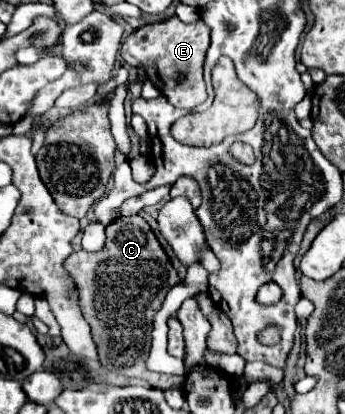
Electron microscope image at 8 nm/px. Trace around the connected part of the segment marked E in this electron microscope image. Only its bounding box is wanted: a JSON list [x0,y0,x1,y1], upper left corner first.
[120,17,210,109]

